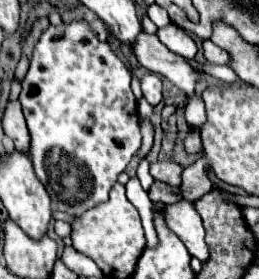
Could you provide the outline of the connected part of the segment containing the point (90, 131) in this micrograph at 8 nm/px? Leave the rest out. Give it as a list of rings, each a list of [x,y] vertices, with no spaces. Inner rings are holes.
[[[84,20],[62,22],[60,26],[50,24],[36,42],[30,70],[22,80],[20,104],[32,136],[30,158],[34,162],[36,176],[46,186],[56,210],[80,216],[96,204],[106,202],[118,174],[124,172],[126,164],[138,152],[142,140],[140,116],[130,80],[132,74],[124,60],[110,48],[108,42],[100,42],[90,24]]]

